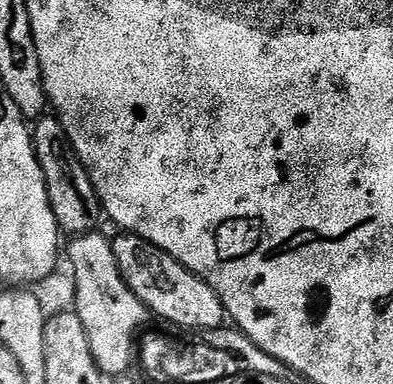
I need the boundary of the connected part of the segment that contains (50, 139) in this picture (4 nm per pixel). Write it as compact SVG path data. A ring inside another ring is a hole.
M45 115L35 121L31 134L32 145L36 148L36 157L46 178L50 206L54 210L54 218L58 222L61 233L68 235L69 232L69 237L75 238L97 231L101 227L100 220L102 221L100 199L90 182L87 170L80 165L78 154L62 122L56 119L55 115Z

